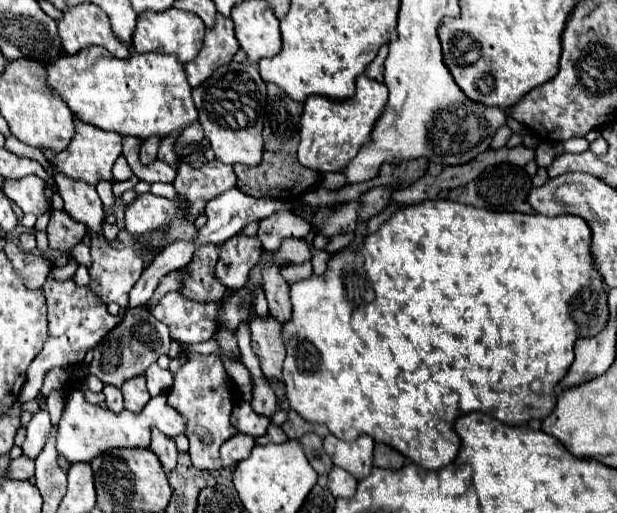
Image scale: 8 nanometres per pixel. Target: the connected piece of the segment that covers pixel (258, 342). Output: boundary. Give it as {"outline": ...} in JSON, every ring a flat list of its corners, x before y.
{"outline":[[269,316,259,318,251,322,251,346,261,362,261,370,265,378,283,382,283,360,285,360,285,344,281,338,281,324]]}

